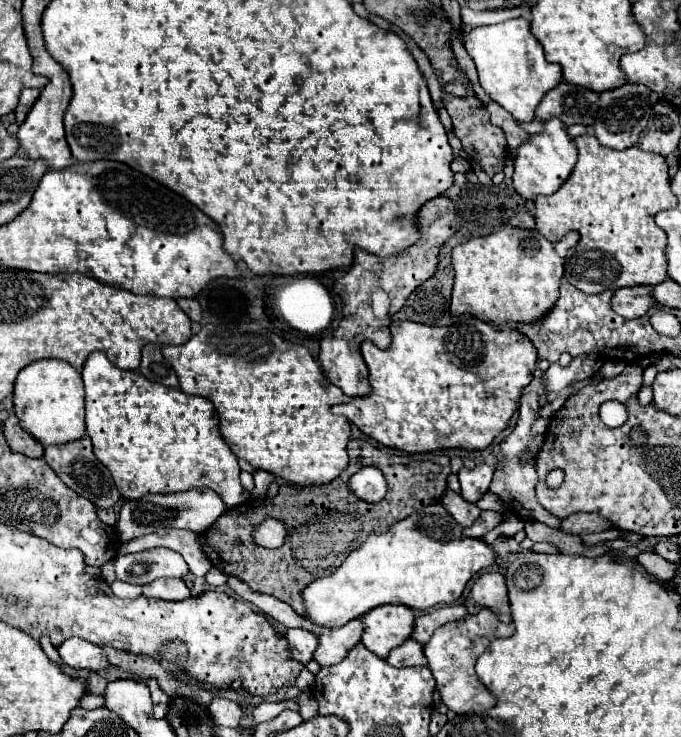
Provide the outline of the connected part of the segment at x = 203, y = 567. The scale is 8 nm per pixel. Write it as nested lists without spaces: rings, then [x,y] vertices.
[[[165,528],[153,534],[145,534],[135,542],[127,542],[125,548],[121,552],[143,552],[149,548],[157,548],[157,546],[165,546],[171,548],[179,554],[183,554],[183,558],[189,564],[191,574],[195,576],[205,576],[207,570],[211,568],[211,562],[207,560],[203,546],[199,542],[199,536],[191,530],[177,530],[177,528]]]

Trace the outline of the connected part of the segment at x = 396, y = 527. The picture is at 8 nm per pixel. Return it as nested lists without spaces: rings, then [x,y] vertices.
[[[435,502],[423,514],[415,512],[395,522],[383,534],[369,534],[359,548],[345,556],[339,568],[307,584],[301,590],[305,604],[303,616],[311,624],[337,628],[381,604],[403,604],[415,610],[453,604],[473,574],[491,566],[493,560],[495,552],[483,540],[463,536],[453,516]]]

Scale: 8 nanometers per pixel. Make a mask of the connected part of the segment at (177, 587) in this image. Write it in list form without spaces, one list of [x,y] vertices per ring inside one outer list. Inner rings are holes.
[[[171,578],[171,580],[153,580],[151,584],[143,586],[143,594],[149,598],[163,598],[163,600],[185,600],[191,596],[189,588],[181,578]]]

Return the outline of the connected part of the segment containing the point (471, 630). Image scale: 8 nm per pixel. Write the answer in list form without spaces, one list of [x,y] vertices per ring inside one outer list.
[[[481,610],[479,614],[467,614],[465,618],[457,622],[443,624],[435,630],[431,640],[423,646],[423,654],[429,662],[429,670],[433,672],[437,680],[437,690],[441,696],[441,702],[453,710],[455,714],[467,714],[467,712],[485,712],[495,706],[495,698],[483,688],[479,678],[475,676],[475,660],[477,656],[489,646],[493,638],[507,638],[515,630],[513,624],[503,624],[491,610]]]

